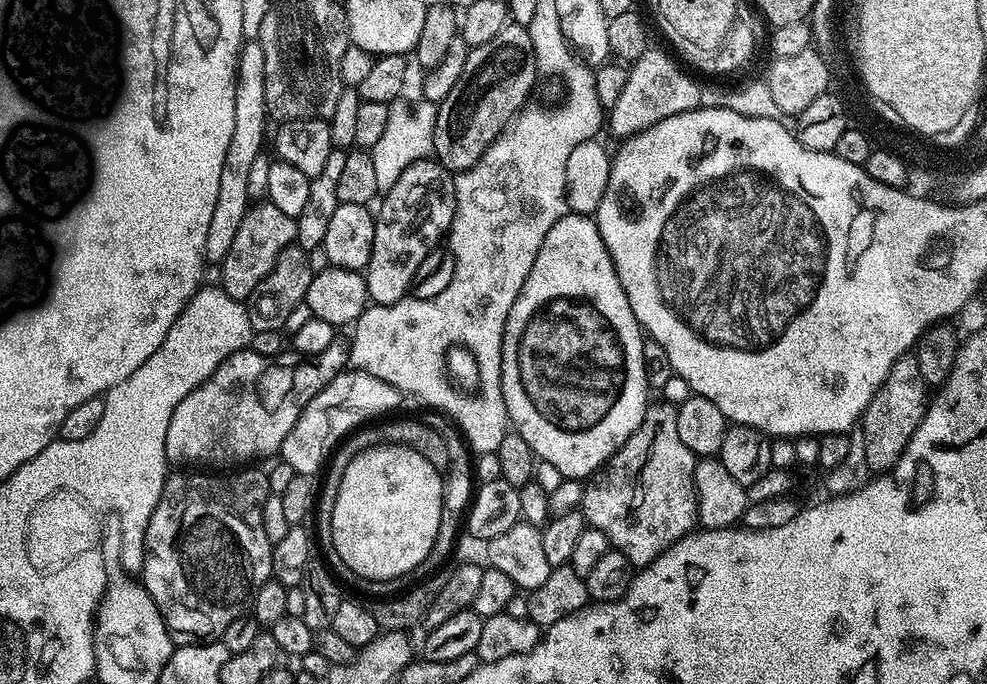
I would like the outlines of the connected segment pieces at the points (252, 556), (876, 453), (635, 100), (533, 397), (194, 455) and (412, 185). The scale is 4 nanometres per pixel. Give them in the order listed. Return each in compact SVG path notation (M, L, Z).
M248 466L245 472L236 472L233 476L199 476L199 471L196 470L188 470L192 472L180 472L184 470L176 470L169 475L168 479L165 480L164 485L162 486L162 494L158 498L158 506L154 506L154 514L150 514L150 522L146 526L146 536L144 538L144 567L142 569L142 583L144 588L150 594L150 598L154 598L154 602L158 606L158 610L162 614L162 618L166 623L168 623L169 629L173 633L179 634L179 632L185 632L185 637L188 638L220 638L223 637L224 631L226 630L226 626L230 626L230 622L234 622L234 618L238 618L239 616L245 615L252 607L252 599L258 594L258 590L262 587L266 581L272 579L272 543L270 542L270 538L266 538L266 526L262 522L262 514L264 513L264 507L266 506L266 502L268 501L268 497L270 495L268 490L268 473L267 471L261 470L259 472L256 469L256 466Z
M905 354L890 366L886 382L874 394L870 406L866 406L862 417L862 431L866 442L866 466L869 473L883 474L890 471L902 458L904 447L910 442L914 430L922 422L930 403L930 388L924 383L922 370L918 370L915 355Z
M650 46L642 58L631 61L622 95L606 116L607 127L608 124L612 127L614 135L627 138L662 122L662 118L674 118L674 114L692 112L701 107L702 88L683 72L684 68L676 60L675 62L656 46Z
M576 210L558 218L554 226L550 226L550 234L542 241L542 250L538 250L538 258L534 258L534 266L530 266L530 274L526 274L526 282L522 282L522 290L518 290L518 298L514 298L514 306L510 306L510 314L506 318L504 337L502 338L502 398L506 402L506 410L511 427L530 446L530 450L541 460L551 462L561 474L569 480L583 481L597 472L618 449L642 426L642 418L650 403L650 389L646 382L646 370L642 350L645 333L640 323L634 318L634 310L630 310L630 302L626 298L626 290L618 282L618 274L614 270L614 262L606 250L606 242L602 242L602 234L598 234L598 226L591 215L579 216Z
M337 338L334 342L330 342L330 346L326 346L326 350L322 350L320 354L315 356L314 362L300 362L304 364L287 364L284 358L276 358L263 356L251 350L235 352L230 354L218 366L218 370L214 370L214 374L210 374L210 378L206 378L206 382L202 382L194 390L190 390L190 394L186 394L186 398L182 398L182 402L178 402L178 406L174 406L174 414L170 414L170 426L166 426L166 454L169 461L173 465L180 466L183 460L189 460L189 465L200 466L196 464L224 464L227 460L248 460L244 462L256 462L259 456L275 457L280 451L282 442L286 442L286 434L290 434L294 422L298 422L298 418L302 414L302 410L310 402L310 398L314 398L314 394L318 394L328 385L332 379L340 372L345 371L349 367L348 362L349 345L343 344L343 339Z
M435 159L419 160L406 166L398 182L387 188L383 196L380 209L377 207L374 212L374 250L370 250L370 262L362 275L372 304L397 304L409 295L422 258L435 250L452 227L456 181L453 173Z

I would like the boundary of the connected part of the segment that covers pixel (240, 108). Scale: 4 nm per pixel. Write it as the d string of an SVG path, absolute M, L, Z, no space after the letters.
M259 39L240 45L240 57L236 63L236 93L234 94L234 135L226 150L226 162L222 162L222 178L218 181L218 203L214 205L214 218L210 218L210 230L206 233L204 259L209 265L219 265L226 258L238 226L250 207L246 185L250 183L250 169L259 152L265 151L264 131L270 125L266 106L266 58L262 55Z

